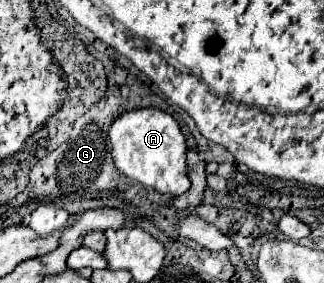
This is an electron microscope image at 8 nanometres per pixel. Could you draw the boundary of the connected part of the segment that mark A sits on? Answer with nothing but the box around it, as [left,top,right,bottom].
[109,108,189,196]

